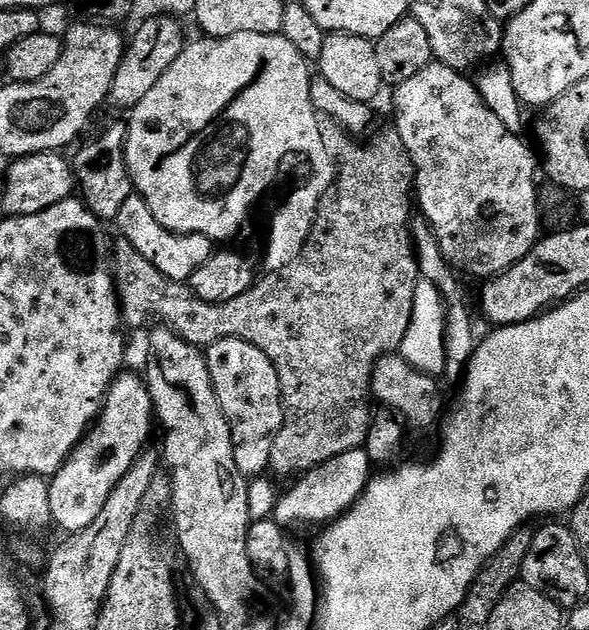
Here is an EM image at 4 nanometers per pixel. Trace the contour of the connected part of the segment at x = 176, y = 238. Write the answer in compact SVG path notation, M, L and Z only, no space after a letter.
M136 192L123 203L123 209L115 219L116 226L118 230L116 233L120 237L131 240L131 244L150 264L155 264L155 268L159 268L159 272L163 272L163 276L176 282L188 283L189 278L195 276L196 270L202 264L207 264L207 260L215 252L215 244L207 236L176 234L163 228L163 224L159 224L159 220L155 220L155 216L151 216L151 208L147 208L141 195Z

